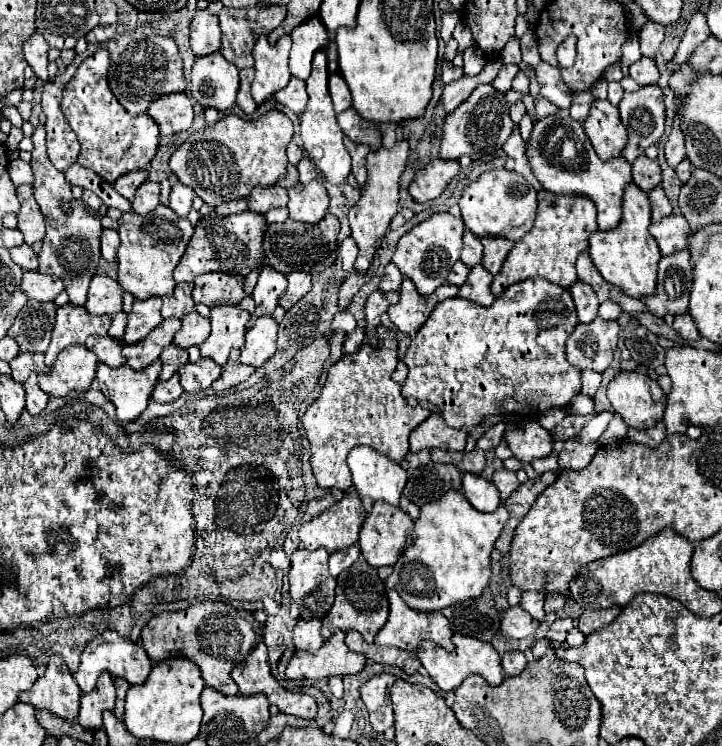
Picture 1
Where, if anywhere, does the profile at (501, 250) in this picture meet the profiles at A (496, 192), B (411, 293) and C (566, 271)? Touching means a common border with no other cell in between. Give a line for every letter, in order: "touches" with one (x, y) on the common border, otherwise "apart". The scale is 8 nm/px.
A: touches (498, 236)
B: apart
C: touches (505, 259)

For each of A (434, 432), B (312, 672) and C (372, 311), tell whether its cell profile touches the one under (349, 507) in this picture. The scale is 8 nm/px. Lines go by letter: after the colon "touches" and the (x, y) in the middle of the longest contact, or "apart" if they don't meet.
A: apart
B: apart
C: apart

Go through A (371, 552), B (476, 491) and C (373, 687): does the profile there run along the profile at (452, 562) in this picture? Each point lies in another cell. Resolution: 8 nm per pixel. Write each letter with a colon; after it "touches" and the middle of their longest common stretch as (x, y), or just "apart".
A: touches (407, 544)
B: touches (474, 507)
C: apart

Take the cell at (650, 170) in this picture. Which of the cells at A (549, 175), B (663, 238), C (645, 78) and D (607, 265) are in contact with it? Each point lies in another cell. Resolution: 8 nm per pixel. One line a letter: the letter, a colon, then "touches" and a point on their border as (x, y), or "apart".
A: touches (632, 172)
B: apart
C: apart
D: touches (639, 187)

